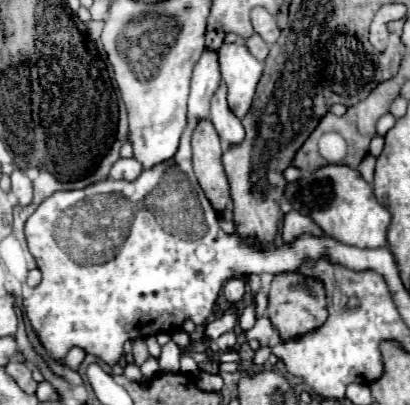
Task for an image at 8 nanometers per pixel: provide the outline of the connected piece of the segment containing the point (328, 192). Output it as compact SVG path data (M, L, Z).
M327 164L313 174L303 174L297 182L285 186L285 198L299 214L305 214L321 226L321 230L345 242L349 246L361 248L381 248L387 244L387 226L391 214L375 200L371 184L367 184L357 170L351 170L343 164Z

